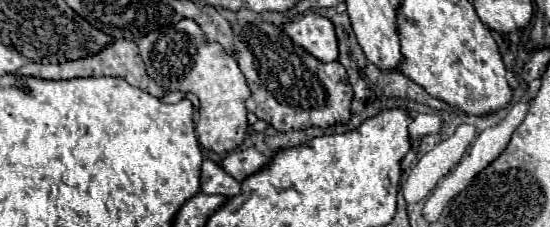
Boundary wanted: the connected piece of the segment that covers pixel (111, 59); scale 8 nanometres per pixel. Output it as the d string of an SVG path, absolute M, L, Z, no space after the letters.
M111 40L101 52L93 54L93 56L85 56L85 58L79 58L79 60L69 60L65 64L27 64L23 66L21 70L17 70L17 74L23 74L23 76L37 76L37 78L47 78L47 80L69 80L69 78L85 78L85 76L121 76L125 78L131 86L137 86L153 96L165 96L165 88L161 88L147 72L145 72L145 64L141 60L141 54L139 54L139 48L135 42L129 42L129 40Z

